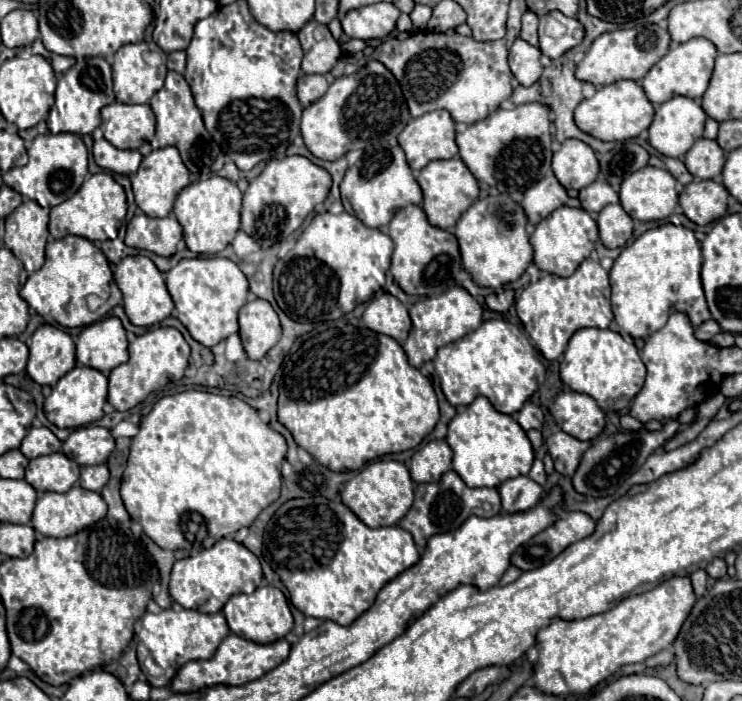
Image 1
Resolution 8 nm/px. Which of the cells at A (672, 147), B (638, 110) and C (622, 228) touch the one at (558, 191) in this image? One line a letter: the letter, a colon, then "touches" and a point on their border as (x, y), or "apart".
A: apart
B: apart
C: apart

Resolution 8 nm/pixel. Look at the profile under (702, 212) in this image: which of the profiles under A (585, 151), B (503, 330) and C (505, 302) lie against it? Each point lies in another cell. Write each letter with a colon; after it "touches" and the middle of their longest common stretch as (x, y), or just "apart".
A: apart
B: apart
C: apart

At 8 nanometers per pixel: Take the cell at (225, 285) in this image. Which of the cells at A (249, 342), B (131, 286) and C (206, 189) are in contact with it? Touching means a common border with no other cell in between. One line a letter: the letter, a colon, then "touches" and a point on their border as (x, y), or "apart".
A: touches (238, 313)
B: touches (169, 293)
C: touches (207, 255)

